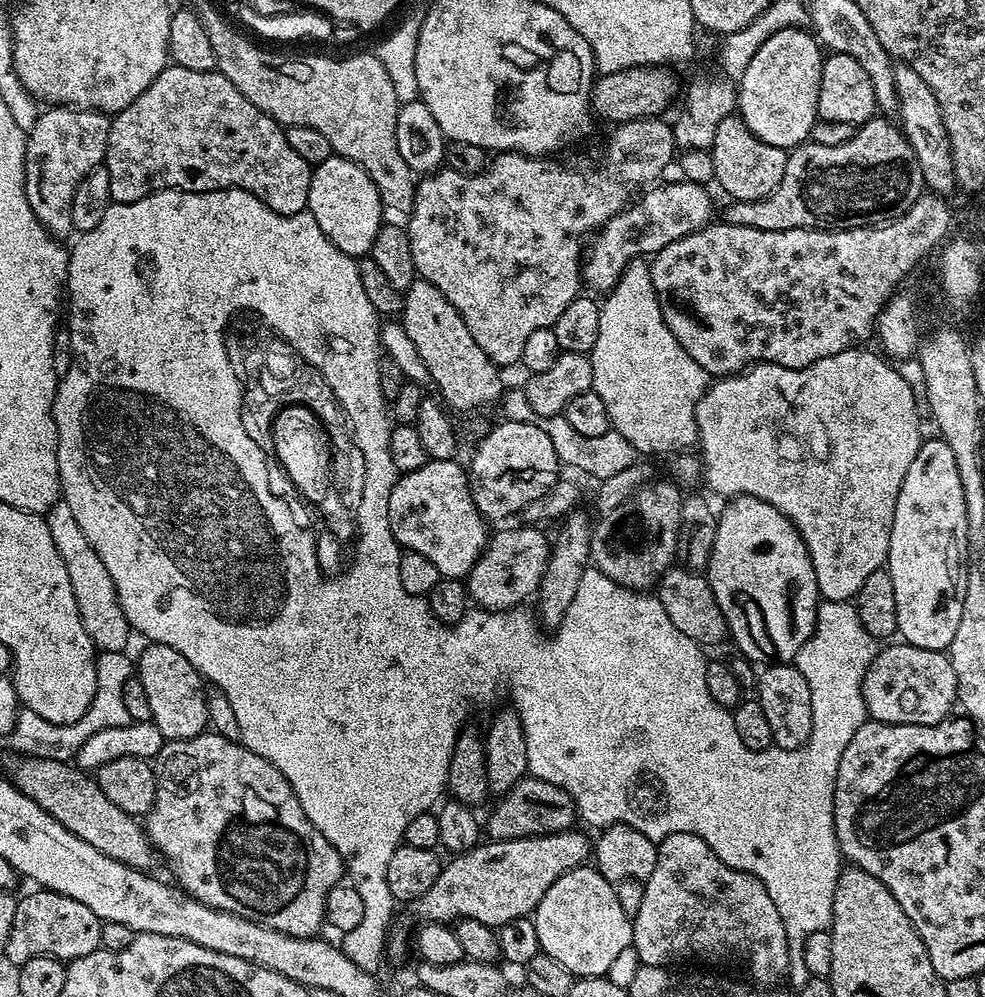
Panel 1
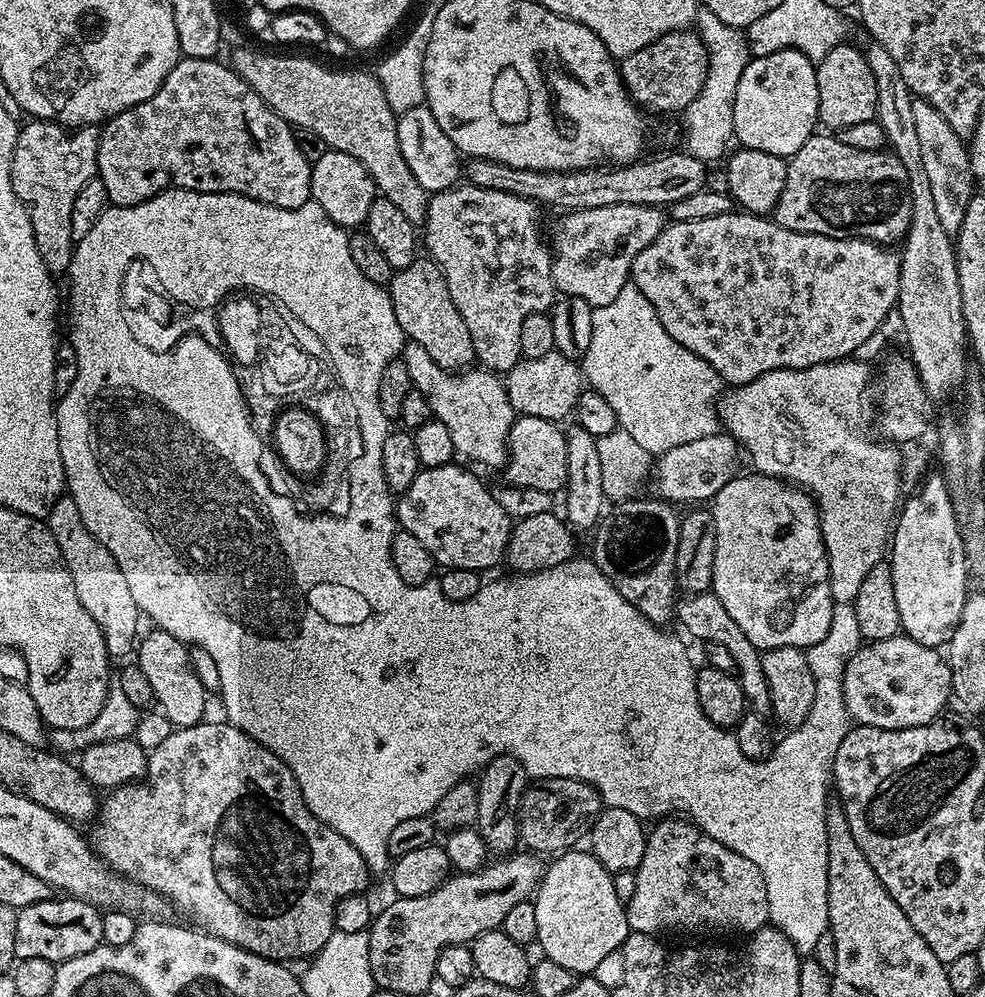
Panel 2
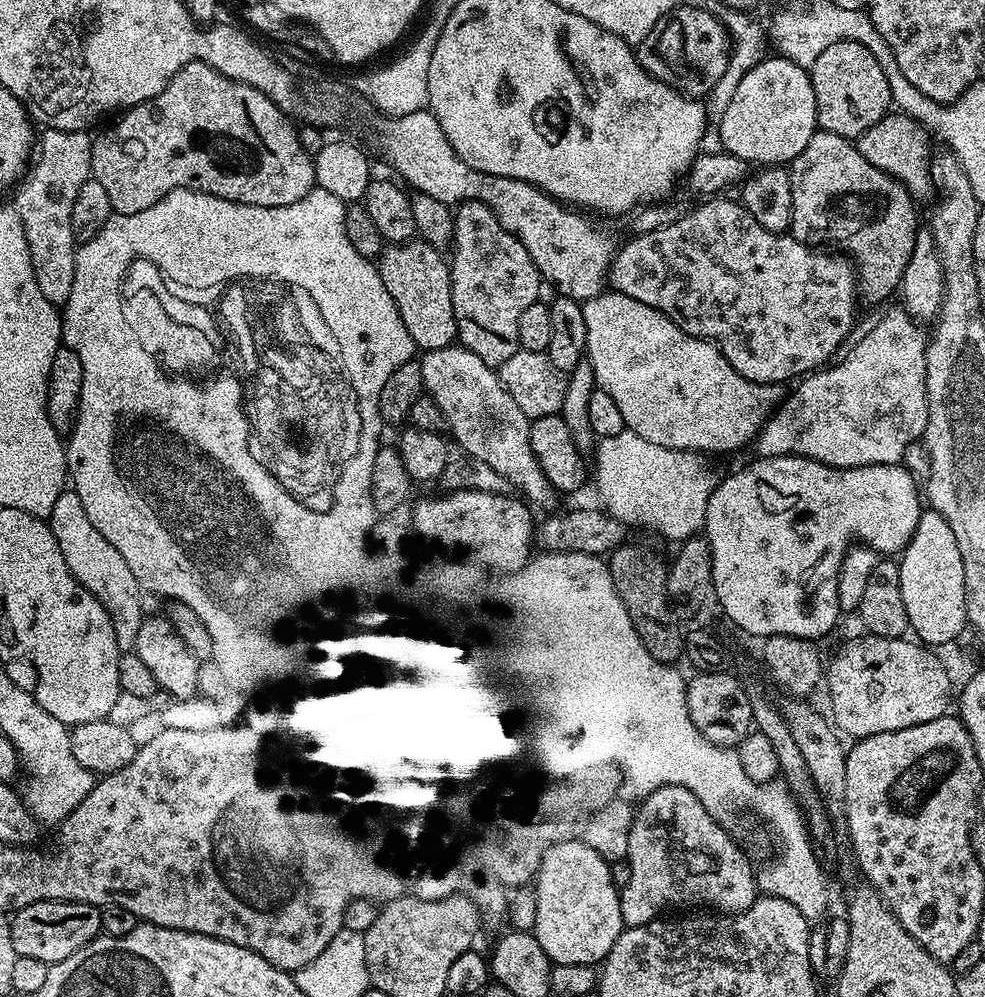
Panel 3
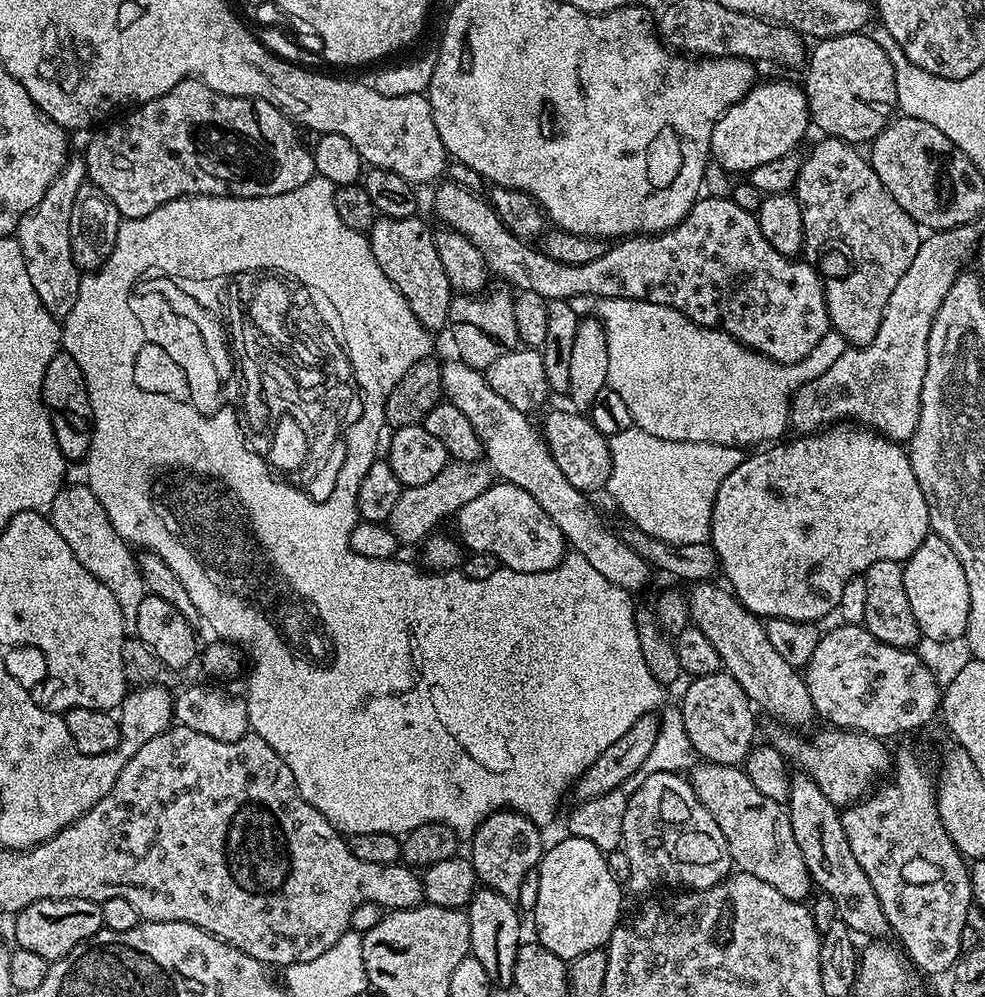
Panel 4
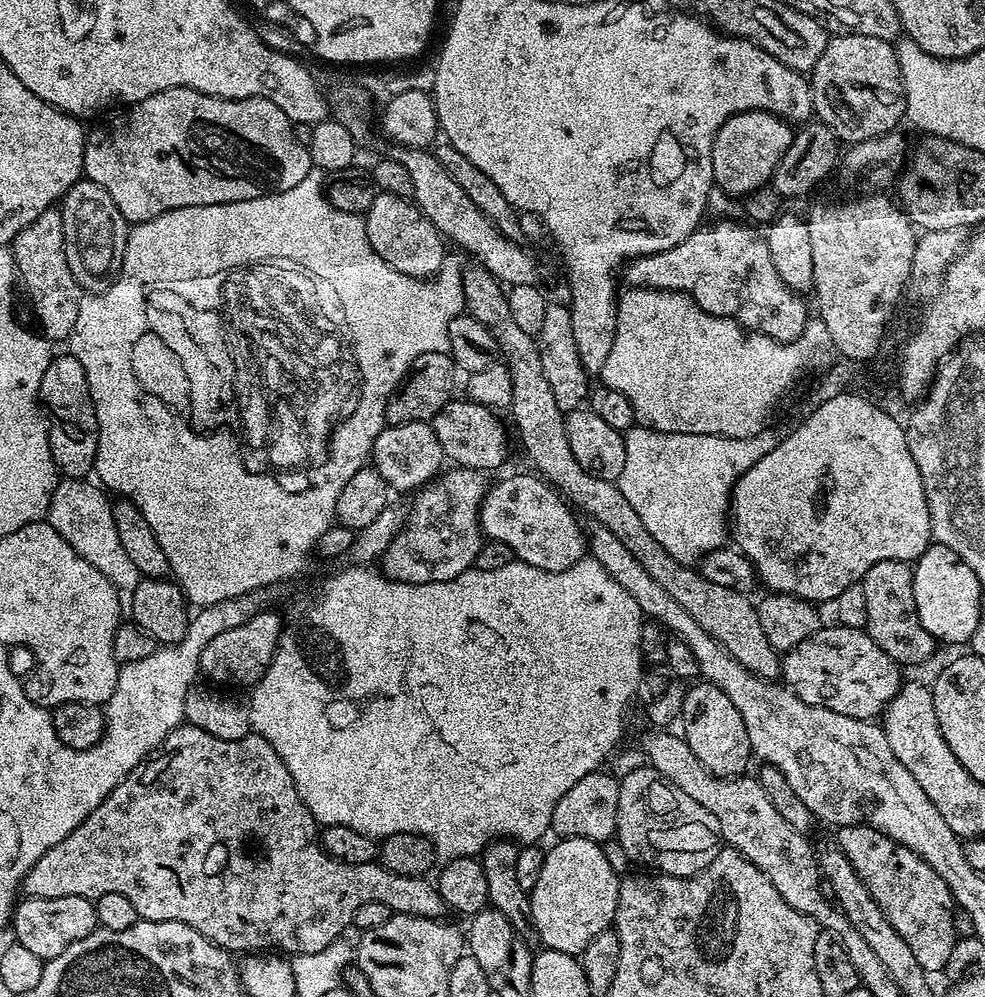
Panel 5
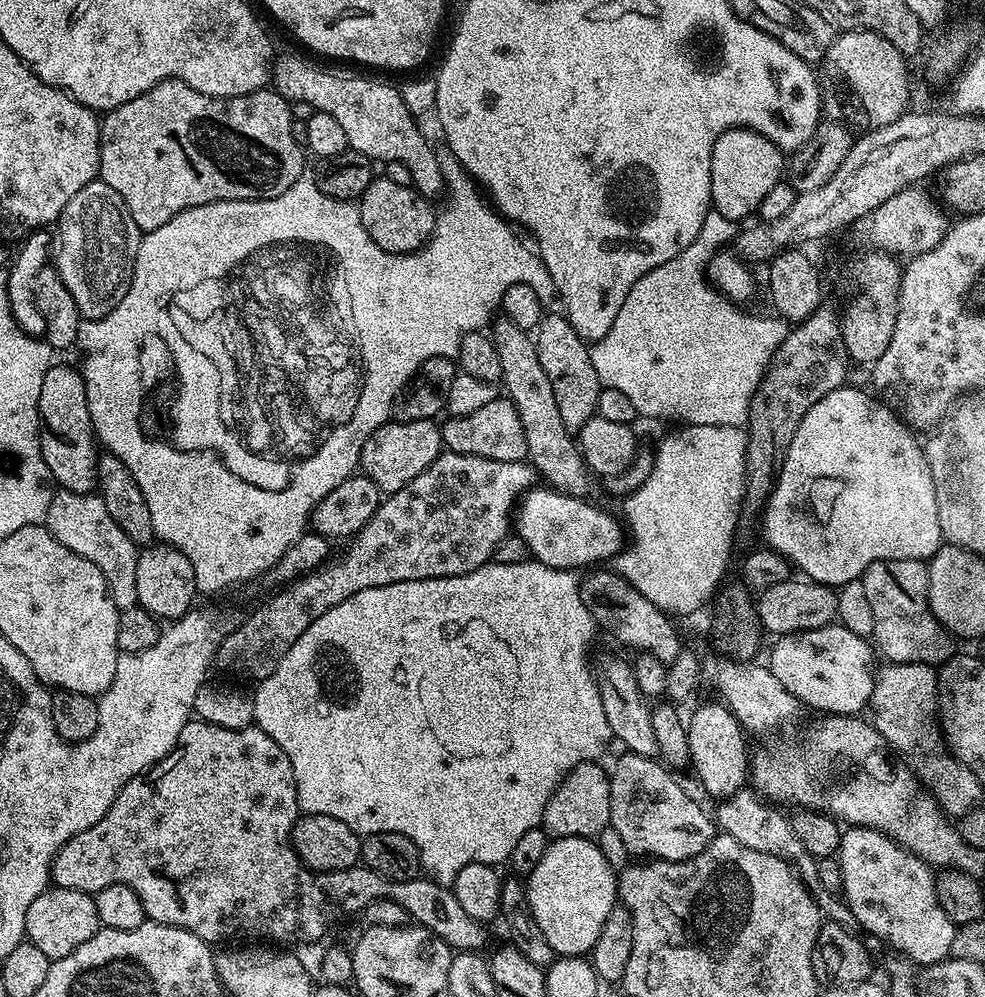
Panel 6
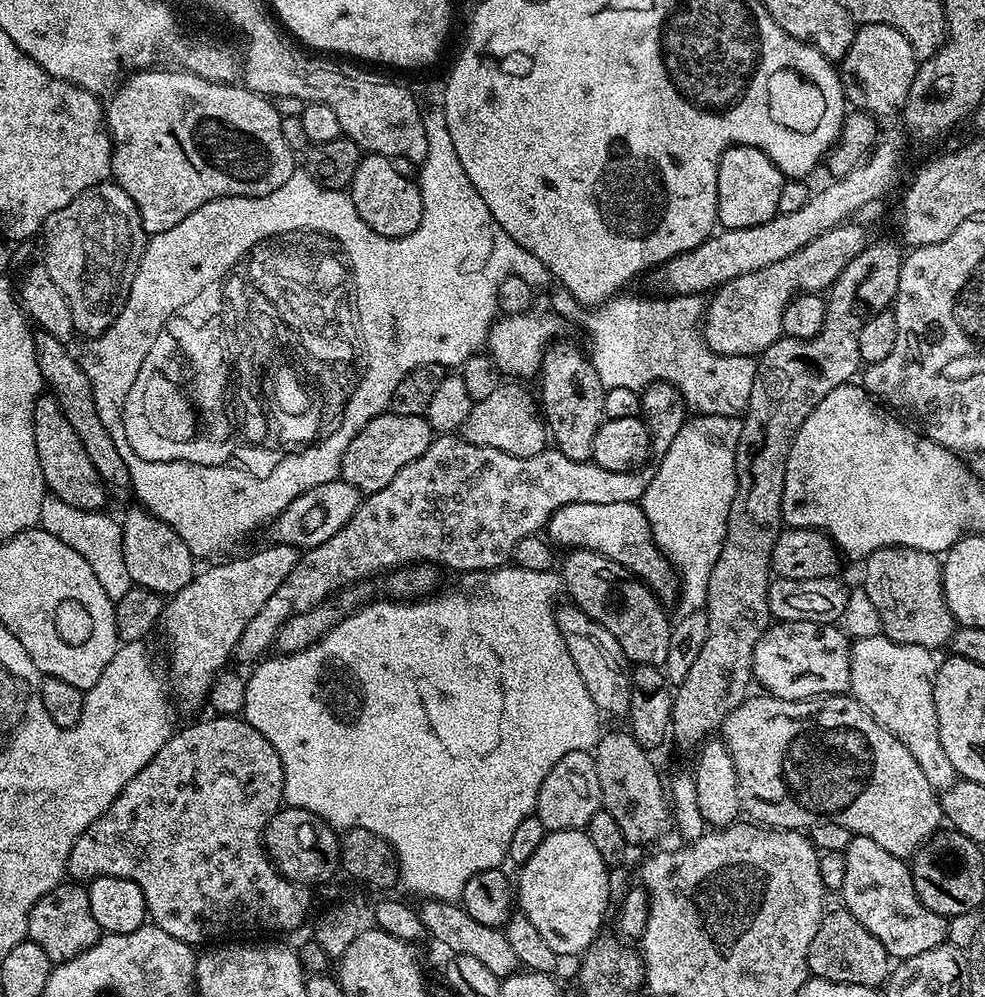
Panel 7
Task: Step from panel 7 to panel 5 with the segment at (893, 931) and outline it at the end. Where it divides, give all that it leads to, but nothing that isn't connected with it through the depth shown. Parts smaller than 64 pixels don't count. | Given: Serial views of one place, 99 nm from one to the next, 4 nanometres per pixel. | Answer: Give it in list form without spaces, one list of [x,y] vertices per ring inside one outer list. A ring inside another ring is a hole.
[[[866,824],[846,826],[835,835],[835,843],[839,844],[850,860],[850,866],[854,868],[874,902],[878,902],[882,914],[890,918],[890,926],[894,926],[894,930],[902,934],[914,958],[918,958],[918,962],[928,973],[943,973],[950,962],[950,950],[954,950],[958,939],[958,912],[954,907],[950,886],[946,886],[944,879],[921,856]]]

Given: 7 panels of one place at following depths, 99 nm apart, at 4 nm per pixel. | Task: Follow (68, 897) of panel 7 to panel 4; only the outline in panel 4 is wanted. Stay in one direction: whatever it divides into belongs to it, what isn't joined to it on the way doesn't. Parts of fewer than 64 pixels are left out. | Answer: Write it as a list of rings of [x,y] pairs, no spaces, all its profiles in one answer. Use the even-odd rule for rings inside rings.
[[[39,900],[15,913],[15,947],[42,954],[48,961],[61,960],[74,946],[89,940],[104,928],[100,904],[95,900]]]

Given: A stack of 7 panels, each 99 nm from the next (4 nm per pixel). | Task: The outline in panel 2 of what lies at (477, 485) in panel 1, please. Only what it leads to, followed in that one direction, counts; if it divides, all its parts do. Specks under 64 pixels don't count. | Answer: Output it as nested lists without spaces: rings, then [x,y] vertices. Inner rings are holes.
[[[517,415],[508,438],[506,478],[514,486],[530,486],[539,492],[559,493],[567,485],[565,429],[555,420]]]

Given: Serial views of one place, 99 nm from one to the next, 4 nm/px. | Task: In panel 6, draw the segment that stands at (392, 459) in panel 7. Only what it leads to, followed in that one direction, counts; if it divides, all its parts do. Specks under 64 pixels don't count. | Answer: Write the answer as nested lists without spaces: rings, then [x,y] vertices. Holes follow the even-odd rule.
[[[401,420],[383,424],[366,442],[360,451],[359,471],[368,476],[379,486],[381,493],[397,492],[412,482],[438,458],[442,451],[440,429],[436,420],[415,420],[402,422]]]

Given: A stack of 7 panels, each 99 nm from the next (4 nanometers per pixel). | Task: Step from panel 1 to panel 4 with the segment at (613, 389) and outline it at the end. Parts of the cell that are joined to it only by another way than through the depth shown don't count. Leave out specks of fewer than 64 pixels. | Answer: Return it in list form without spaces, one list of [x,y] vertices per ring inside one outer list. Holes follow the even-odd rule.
[[[630,298],[600,300],[597,305],[595,315],[606,330],[606,351],[610,358],[606,369],[608,387],[626,402],[635,427],[670,442],[714,442],[718,446],[748,450],[779,441],[783,437],[780,435],[790,428],[795,392],[806,382],[826,374],[849,348],[842,334],[829,330],[806,358],[796,364],[779,364],[760,352],[753,352],[730,334],[696,324],[670,306]]]

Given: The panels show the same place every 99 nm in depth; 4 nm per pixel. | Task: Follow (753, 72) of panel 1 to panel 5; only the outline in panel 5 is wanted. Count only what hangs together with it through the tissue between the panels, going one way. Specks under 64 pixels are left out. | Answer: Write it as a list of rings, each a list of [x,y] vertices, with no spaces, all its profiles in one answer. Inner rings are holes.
[[[740,112],[730,117],[718,130],[712,147],[712,179],[715,187],[743,198],[749,192],[765,187],[790,146],[794,128],[773,112]]]

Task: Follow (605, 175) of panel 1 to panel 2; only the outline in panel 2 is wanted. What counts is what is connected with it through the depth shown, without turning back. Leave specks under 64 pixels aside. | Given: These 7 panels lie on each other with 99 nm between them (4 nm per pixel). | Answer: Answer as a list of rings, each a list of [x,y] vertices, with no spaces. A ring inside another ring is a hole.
[[[467,182],[457,183],[456,187],[447,188],[445,192],[431,193],[428,202],[426,218],[422,225],[422,231],[424,231],[423,247],[424,244],[428,247],[427,255],[444,271],[446,286],[450,290],[450,298],[454,298],[454,306],[458,306],[458,314],[462,314],[462,322],[466,322],[466,330],[470,330],[470,342],[474,342],[476,360],[491,373],[507,374],[522,359],[520,354],[522,350],[522,322],[526,322],[526,318],[530,318],[530,314],[535,312],[548,312],[558,296],[556,283],[552,277],[552,253],[545,237],[544,240],[540,237],[539,211],[541,212],[541,209],[535,200],[527,200],[514,194],[502,194],[502,190],[482,190]]]

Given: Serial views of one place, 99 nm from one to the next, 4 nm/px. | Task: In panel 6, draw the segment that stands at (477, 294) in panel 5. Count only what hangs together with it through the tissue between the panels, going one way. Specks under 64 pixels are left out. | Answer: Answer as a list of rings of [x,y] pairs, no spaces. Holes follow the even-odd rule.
[[[503,318],[495,320],[491,321],[490,335],[496,343],[498,362],[502,362],[500,380],[502,388],[504,384],[508,391],[505,392],[507,399],[512,401],[514,410],[518,410],[522,434],[526,434],[527,459],[547,487],[562,492],[565,496],[591,497],[593,475],[588,471],[588,465],[580,453],[579,443],[562,422],[562,414],[558,414],[554,386],[550,386],[550,378],[546,378],[542,362],[538,362],[535,339],[525,329],[514,326],[514,322]]]

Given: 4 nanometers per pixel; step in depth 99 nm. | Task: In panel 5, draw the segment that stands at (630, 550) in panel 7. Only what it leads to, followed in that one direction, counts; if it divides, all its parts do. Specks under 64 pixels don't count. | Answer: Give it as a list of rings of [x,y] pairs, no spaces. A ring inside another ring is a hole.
[[[531,475],[508,476],[505,480],[498,481],[493,488],[491,485],[487,489],[484,500],[480,503],[480,531],[488,540],[506,542],[513,557],[523,564],[538,566],[538,570],[547,572],[561,572],[574,566],[574,562],[585,559],[586,532],[585,529],[580,529],[580,524],[576,521],[577,513],[569,507],[564,497],[539,475]]]

